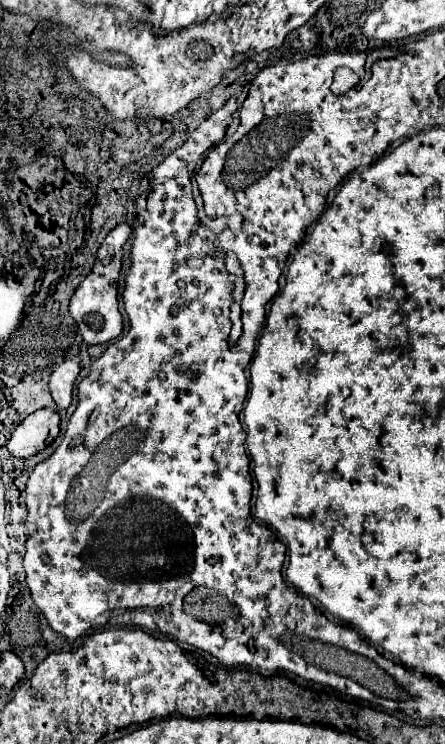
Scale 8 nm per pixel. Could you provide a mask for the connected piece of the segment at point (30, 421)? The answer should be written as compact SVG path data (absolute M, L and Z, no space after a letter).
M37 410L17 426L17 458L29 458L47 448L59 434L59 414L55 410Z

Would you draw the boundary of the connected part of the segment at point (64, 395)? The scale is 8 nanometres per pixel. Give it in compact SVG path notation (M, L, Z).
M65 360L63 364L59 364L55 368L55 372L49 378L49 390L51 396L55 400L55 404L65 410L71 404L71 396L73 396L73 384L77 380L79 374L79 364L75 360Z

